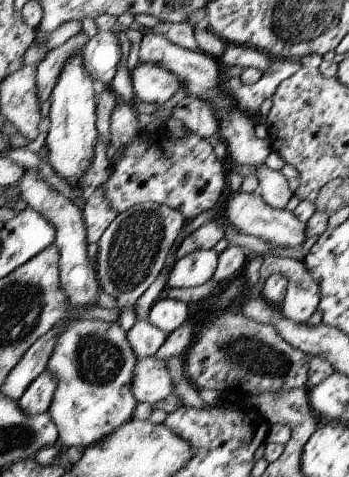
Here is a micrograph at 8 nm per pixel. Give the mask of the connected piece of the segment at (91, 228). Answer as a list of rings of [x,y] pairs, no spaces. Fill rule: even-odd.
[[[97,187],[87,198],[82,209],[85,219],[88,244],[98,243],[99,238],[105,233],[105,229],[117,217],[117,211],[109,207],[109,201],[105,199],[105,189]]]

